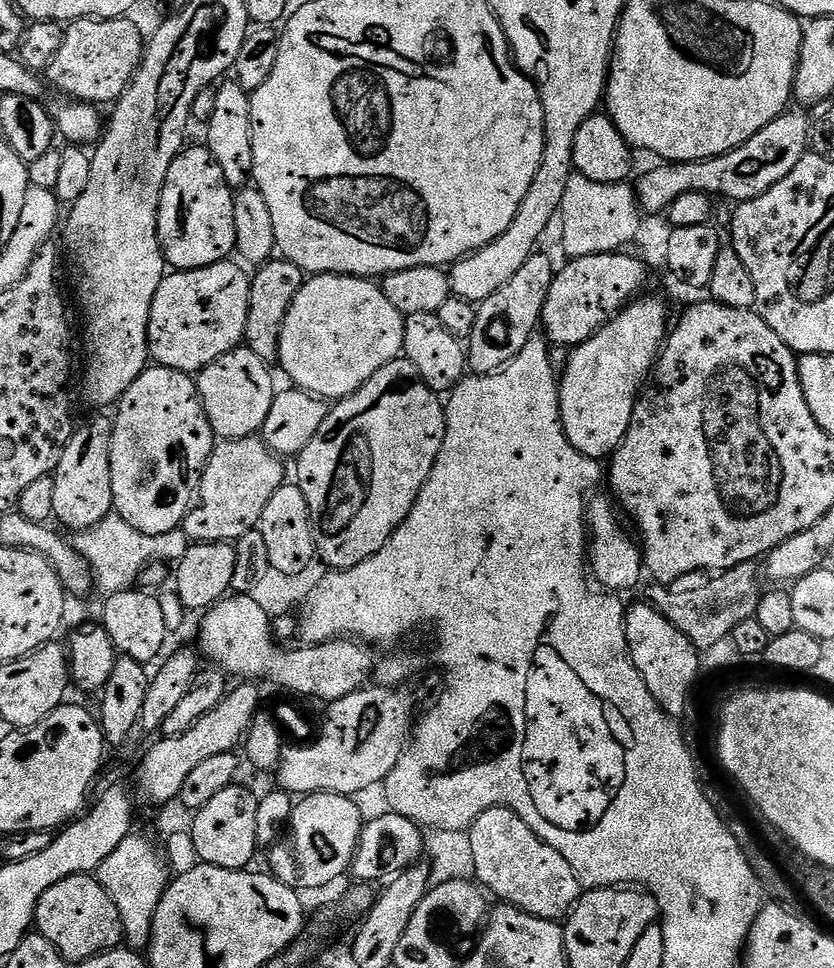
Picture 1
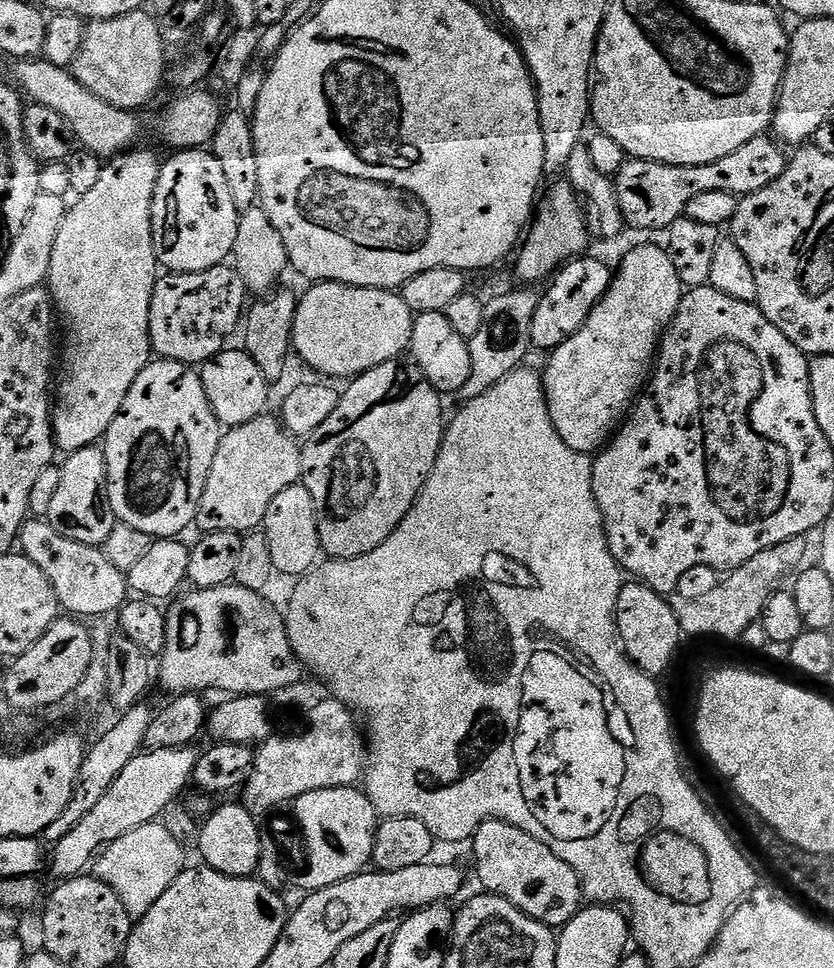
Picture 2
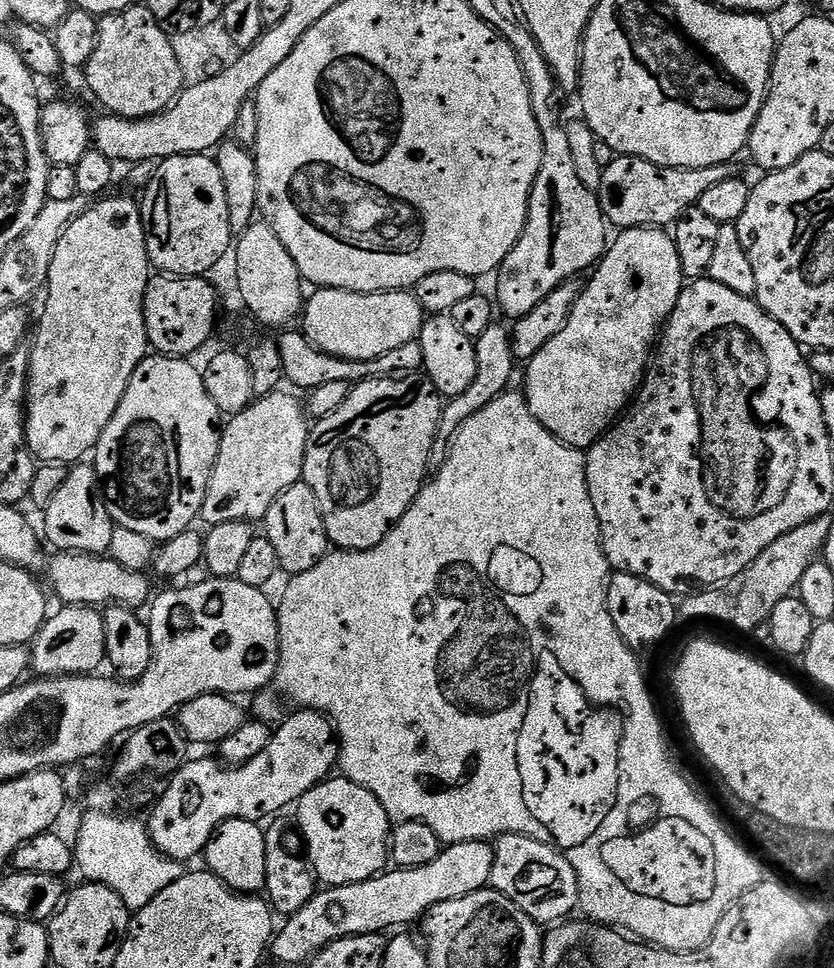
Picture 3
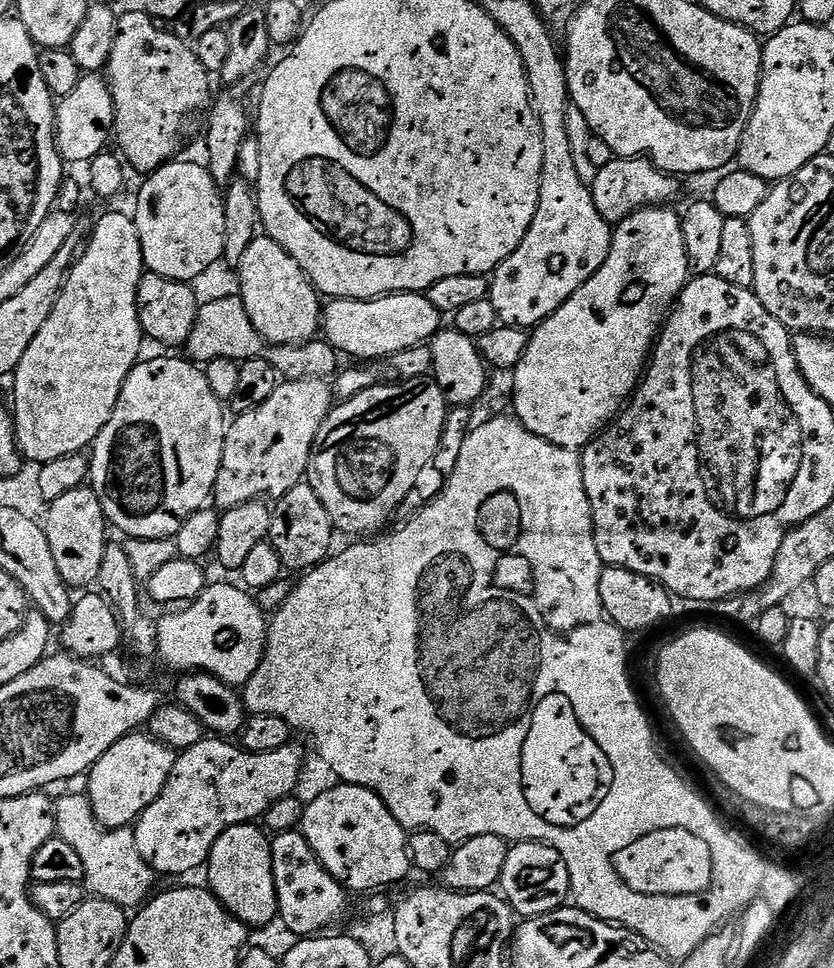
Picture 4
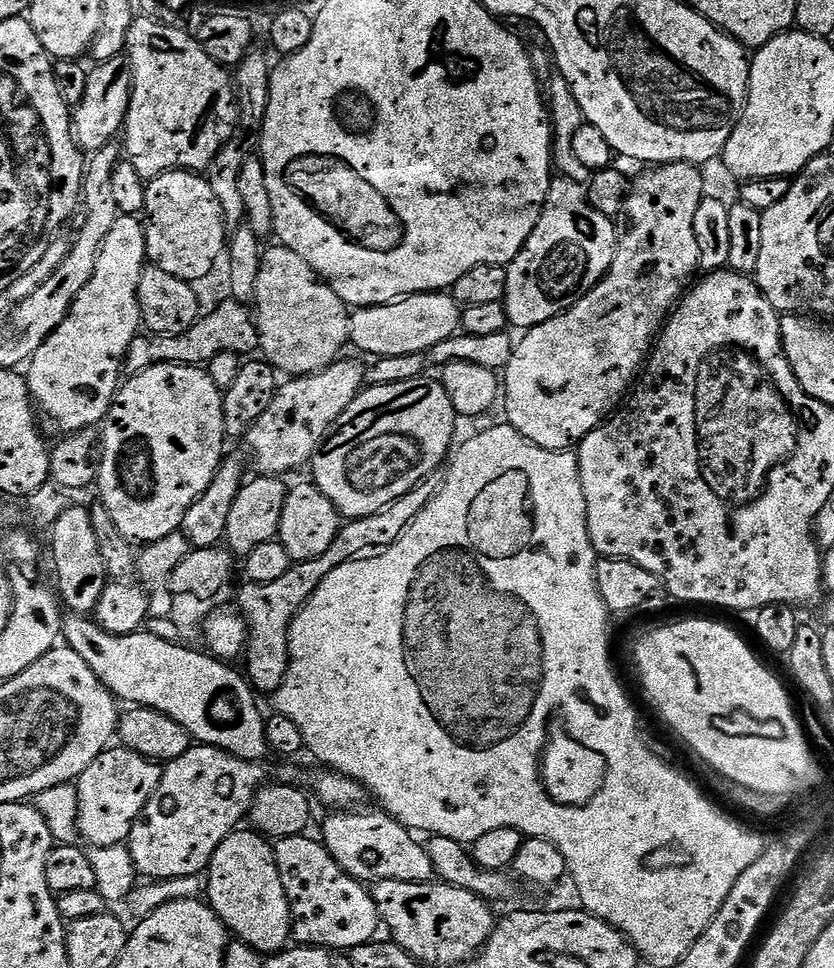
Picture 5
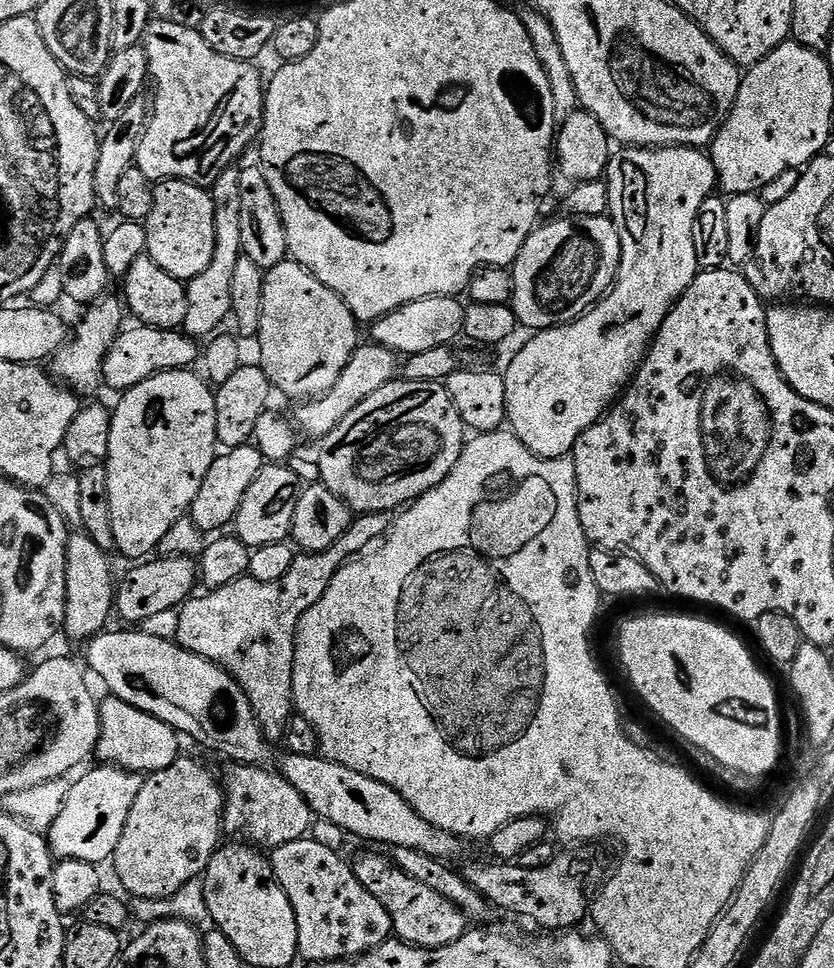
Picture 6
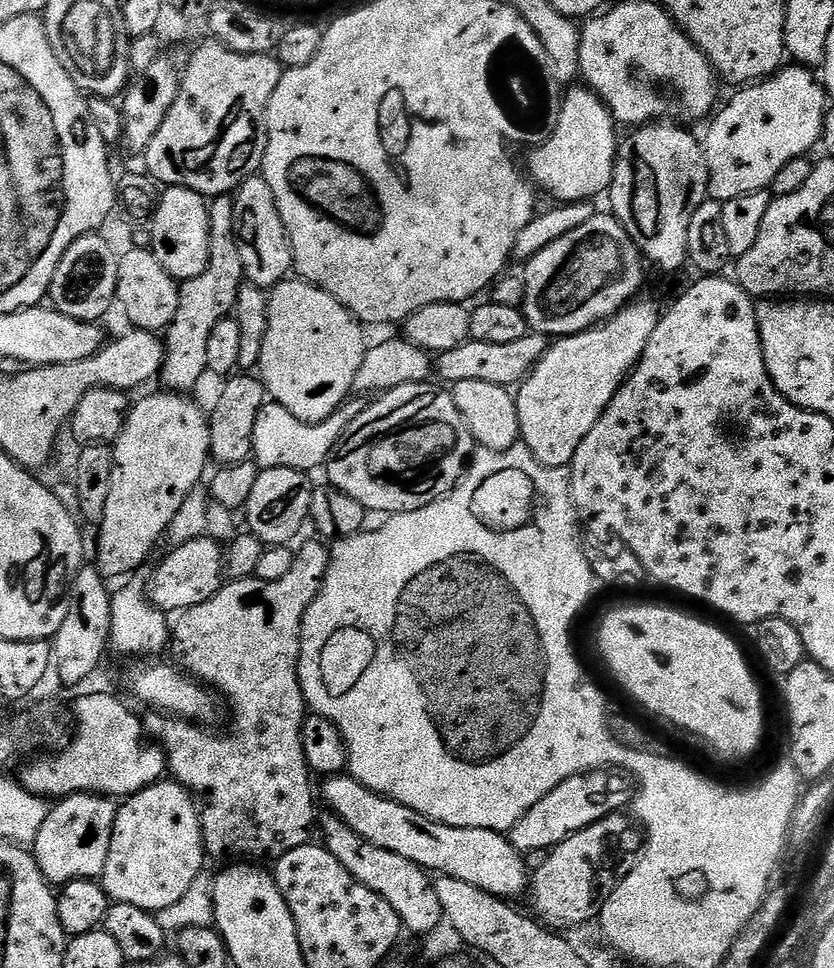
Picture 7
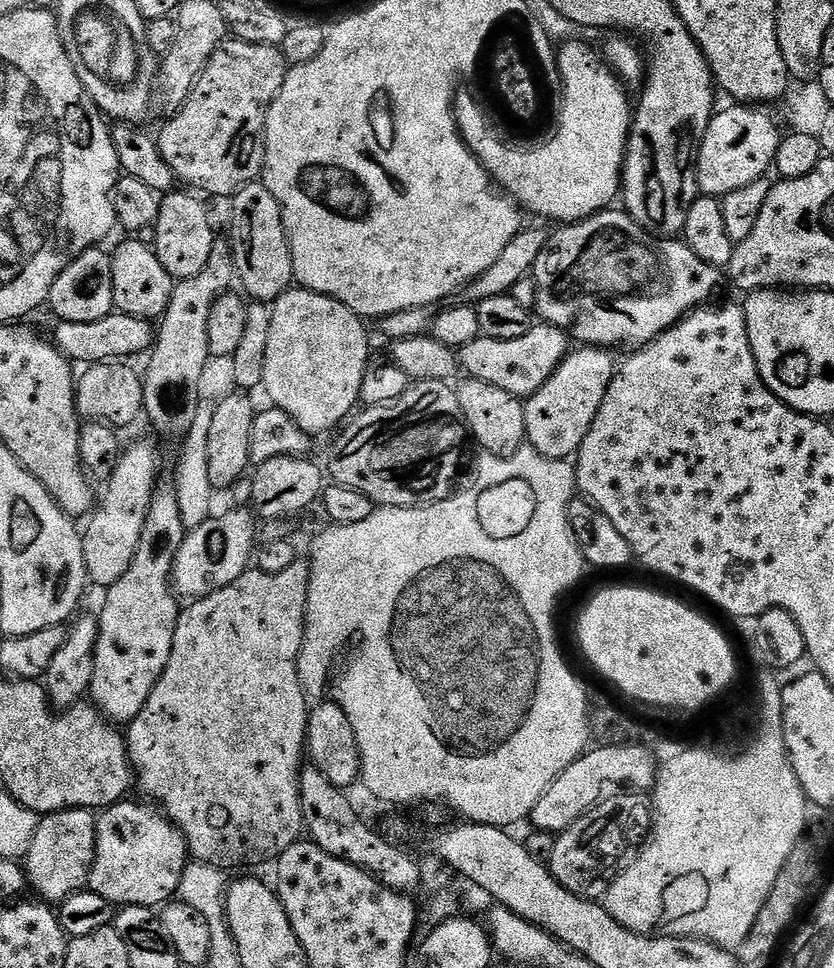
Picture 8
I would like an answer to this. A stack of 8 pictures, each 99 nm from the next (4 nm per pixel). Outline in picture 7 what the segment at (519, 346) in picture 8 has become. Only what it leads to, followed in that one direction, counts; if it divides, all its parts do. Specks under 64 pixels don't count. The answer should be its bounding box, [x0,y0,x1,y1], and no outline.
[434,334,550,386]

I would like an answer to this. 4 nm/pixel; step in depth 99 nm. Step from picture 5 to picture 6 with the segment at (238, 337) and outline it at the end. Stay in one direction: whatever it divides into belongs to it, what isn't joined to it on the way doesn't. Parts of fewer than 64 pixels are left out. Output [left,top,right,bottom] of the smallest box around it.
[102,324,200,392]

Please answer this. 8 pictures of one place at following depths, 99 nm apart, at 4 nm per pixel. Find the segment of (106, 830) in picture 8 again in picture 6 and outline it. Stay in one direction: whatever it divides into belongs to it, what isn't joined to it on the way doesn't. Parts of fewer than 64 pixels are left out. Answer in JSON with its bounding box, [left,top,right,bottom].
[110,760,226,900]

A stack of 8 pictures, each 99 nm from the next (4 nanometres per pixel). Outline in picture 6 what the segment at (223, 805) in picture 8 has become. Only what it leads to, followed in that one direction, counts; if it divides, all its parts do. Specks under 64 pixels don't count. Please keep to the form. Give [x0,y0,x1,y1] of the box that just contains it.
[175,512,389,850]

